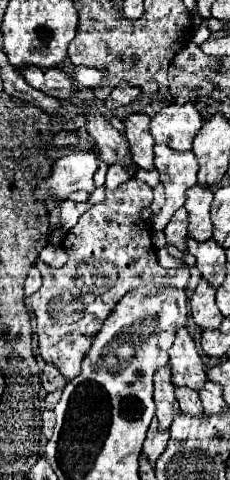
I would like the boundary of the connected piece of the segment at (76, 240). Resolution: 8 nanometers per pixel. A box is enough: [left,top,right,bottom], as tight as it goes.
[30,178,190,380]

